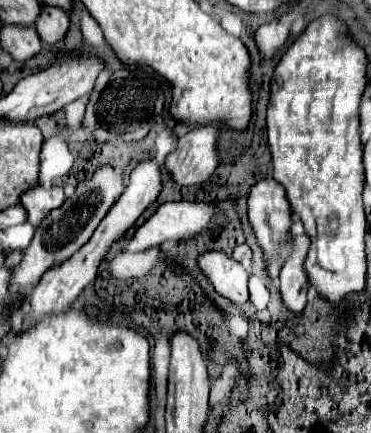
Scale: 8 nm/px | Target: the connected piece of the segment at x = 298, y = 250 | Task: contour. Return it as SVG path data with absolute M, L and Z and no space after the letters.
M301 234L299 238L295 238L293 254L279 274L283 302L293 312L301 312L307 304L309 282L307 282L307 272L303 272L303 260L309 252L309 246L311 246L311 238L307 234Z

